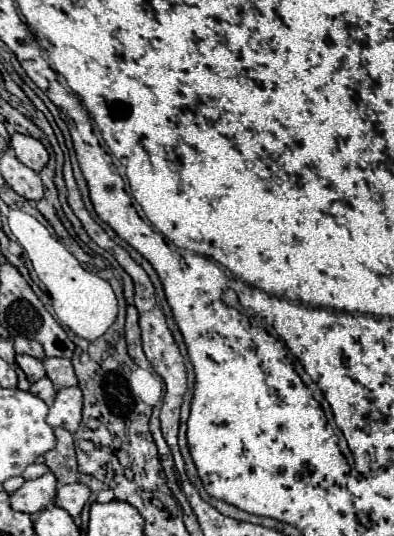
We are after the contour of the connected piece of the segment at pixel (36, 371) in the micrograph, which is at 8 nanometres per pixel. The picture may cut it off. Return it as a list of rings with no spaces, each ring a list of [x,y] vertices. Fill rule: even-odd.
[[[16,355],[16,363],[22,367],[22,371],[26,373],[26,377],[28,377],[30,383],[34,383],[34,381],[38,381],[38,379],[42,379],[42,377],[46,375],[42,361],[36,359],[36,357],[30,357],[30,355]]]

